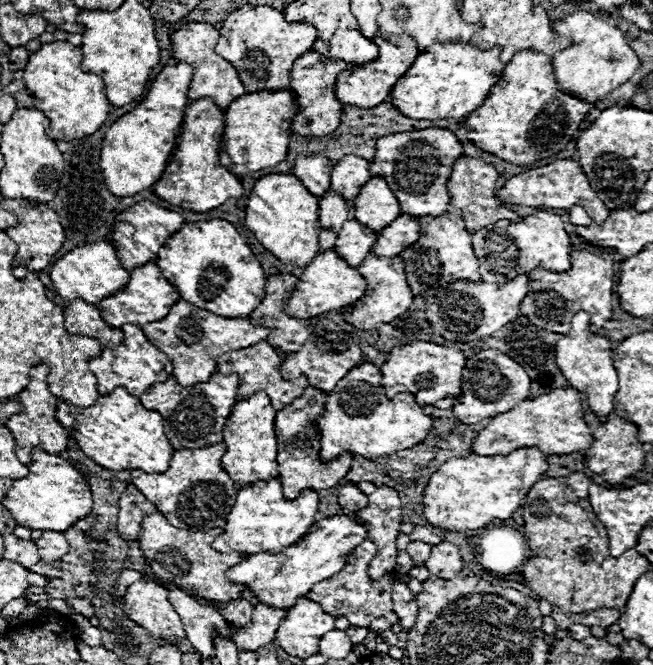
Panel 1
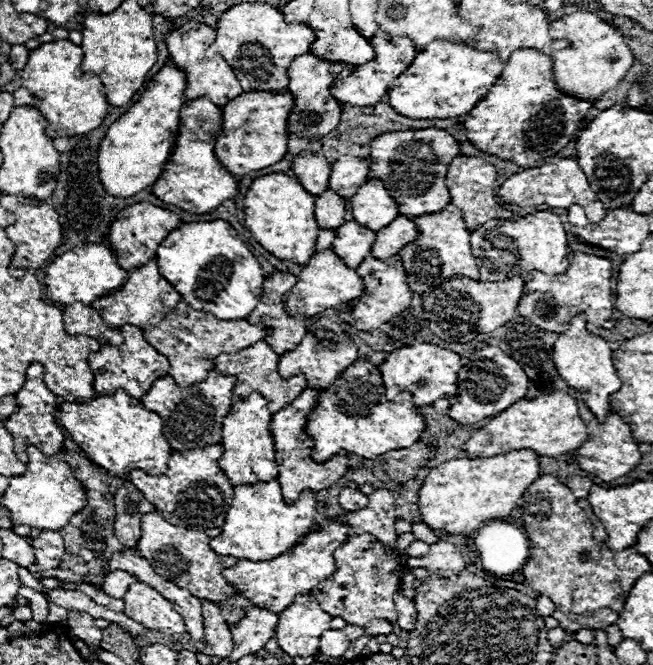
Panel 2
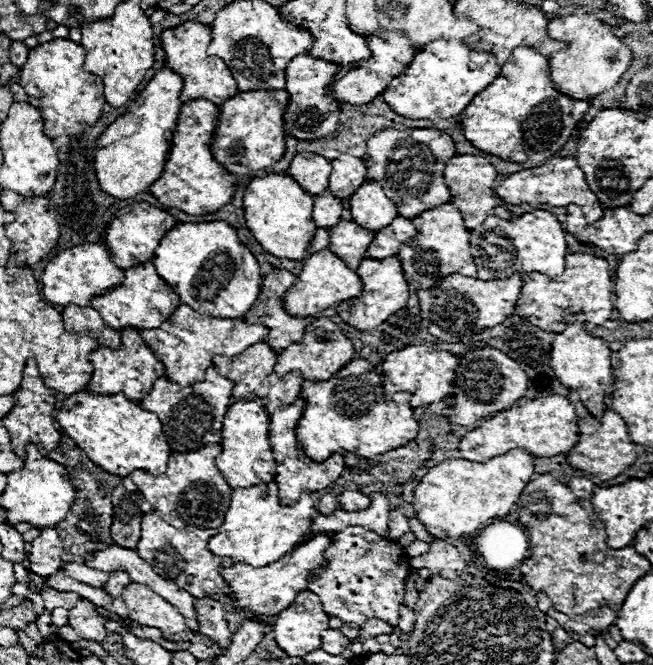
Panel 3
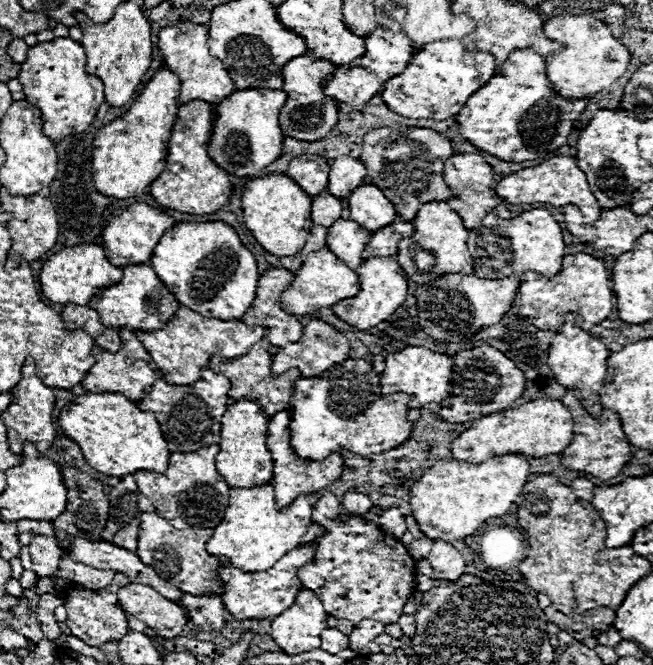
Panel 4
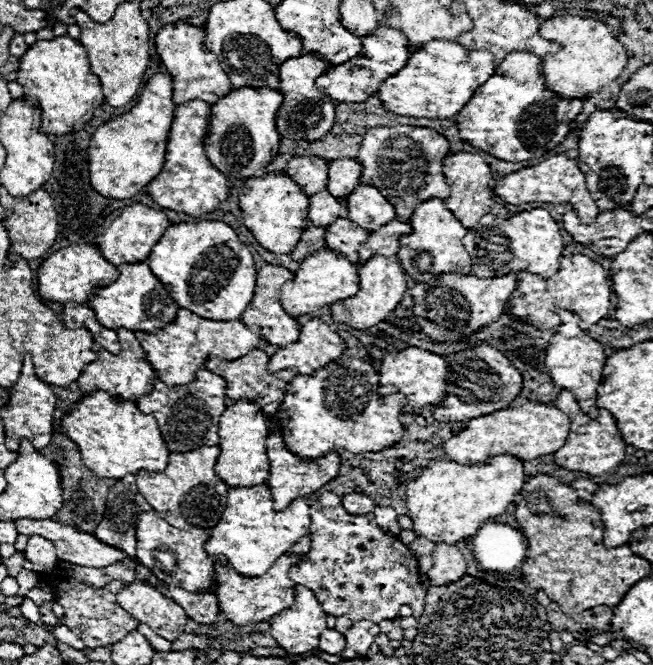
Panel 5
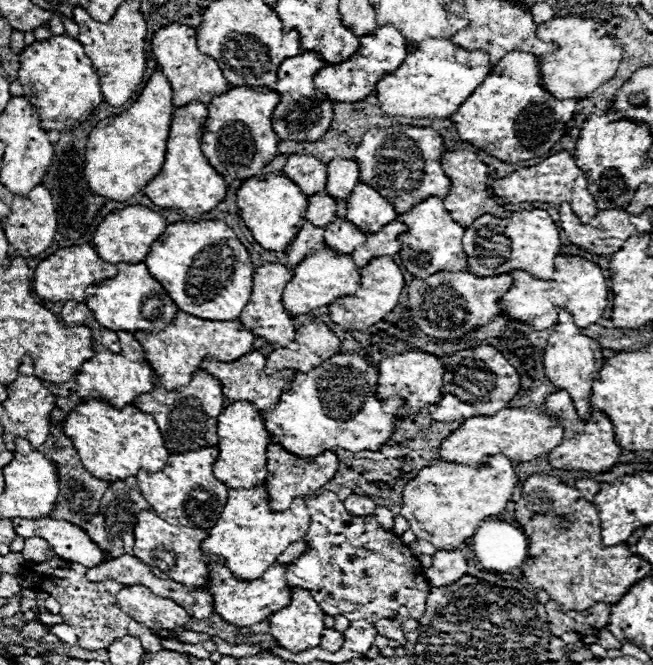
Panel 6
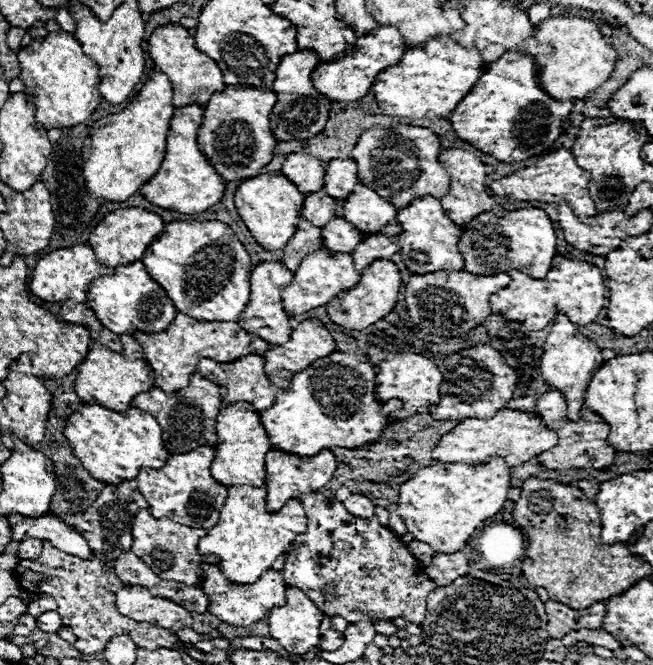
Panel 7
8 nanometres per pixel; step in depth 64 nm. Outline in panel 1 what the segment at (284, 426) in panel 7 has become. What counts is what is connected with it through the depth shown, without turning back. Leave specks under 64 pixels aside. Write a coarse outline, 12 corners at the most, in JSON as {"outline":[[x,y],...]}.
{"outline":[[354,366],[316,422],[320,460],[368,460],[424,440],[414,396],[390,400],[382,372]]}

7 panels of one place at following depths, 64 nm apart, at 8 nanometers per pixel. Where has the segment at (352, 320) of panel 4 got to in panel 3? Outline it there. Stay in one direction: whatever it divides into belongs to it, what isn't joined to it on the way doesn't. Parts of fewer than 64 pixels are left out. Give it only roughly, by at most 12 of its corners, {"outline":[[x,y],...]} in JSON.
{"outline":[[396,256],[364,258],[362,294],[336,306],[338,316],[372,330],[408,302]]}

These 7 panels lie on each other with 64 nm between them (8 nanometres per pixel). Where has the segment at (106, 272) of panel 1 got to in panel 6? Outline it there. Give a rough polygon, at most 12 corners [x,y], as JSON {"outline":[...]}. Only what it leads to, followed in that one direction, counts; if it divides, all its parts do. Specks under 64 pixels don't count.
{"outline":[[90,244],[36,266],[32,290],[50,302],[84,302],[84,288],[116,276]]}

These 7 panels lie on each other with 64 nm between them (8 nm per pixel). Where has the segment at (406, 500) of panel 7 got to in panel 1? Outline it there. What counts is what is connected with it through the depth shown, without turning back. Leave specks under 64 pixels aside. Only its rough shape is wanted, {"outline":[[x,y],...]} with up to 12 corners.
{"outline":[[546,454],[450,458],[424,488],[424,516],[450,532],[516,512]]}

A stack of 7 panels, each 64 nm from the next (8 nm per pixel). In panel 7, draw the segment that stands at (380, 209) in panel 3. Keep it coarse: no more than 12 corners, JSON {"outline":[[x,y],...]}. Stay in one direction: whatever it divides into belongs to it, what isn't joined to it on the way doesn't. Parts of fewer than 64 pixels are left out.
{"outline":[[364,184],[344,200],[344,220],[364,234],[394,222],[394,204]]}

